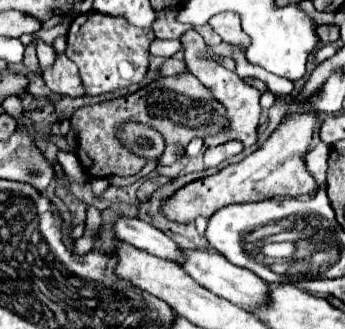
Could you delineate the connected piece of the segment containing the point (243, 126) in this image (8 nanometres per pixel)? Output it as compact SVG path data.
M194 29L186 31L180 37L182 43L182 53L184 53L184 61L190 69L190 73L206 87L210 87L214 91L214 97L228 109L228 129L220 131L216 137L206 139L206 145L218 145L218 143L226 143L230 139L238 139L244 143L244 147L250 147L256 143L258 135L256 135L256 127L258 127L258 117L260 117L260 91L252 85L248 85L246 81L242 81L236 73L228 71L218 59L216 53L204 43L202 35Z

